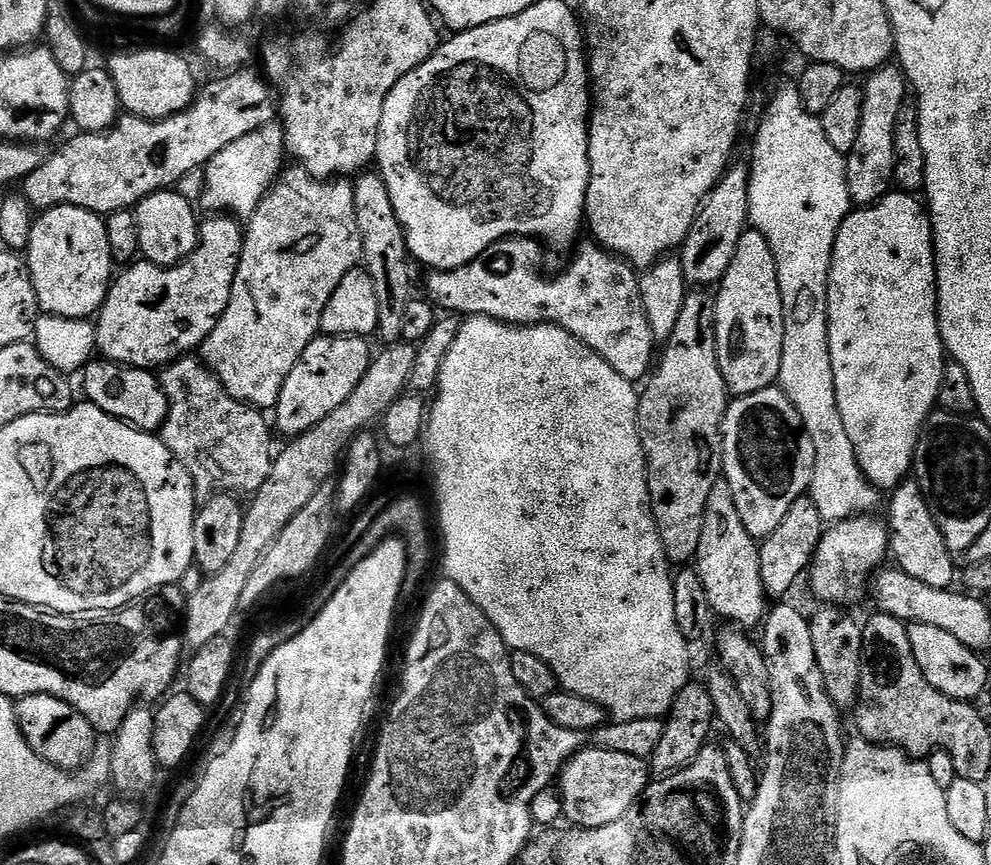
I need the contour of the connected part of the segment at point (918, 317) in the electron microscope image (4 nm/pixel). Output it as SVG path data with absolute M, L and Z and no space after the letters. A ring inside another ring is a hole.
M892 190L874 204L849 211L832 247L832 265L828 279L828 341L830 362L834 366L838 414L842 414L846 434L850 434L850 442L854 442L854 454L858 458L858 466L866 474L866 478L880 490L895 488L913 471L916 443L926 418L937 407L938 390L942 386L942 370L946 363L944 339L940 336L940 310L936 307L936 246L932 235L932 222L925 205L921 201L919 204L916 199L915 195Z

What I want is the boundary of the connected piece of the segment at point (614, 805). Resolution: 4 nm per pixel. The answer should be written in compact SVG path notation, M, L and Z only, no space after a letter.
M581 747L564 765L558 777L558 791L563 819L569 825L582 828L601 828L626 814L638 803L650 783L650 768L639 756L613 752L610 748Z

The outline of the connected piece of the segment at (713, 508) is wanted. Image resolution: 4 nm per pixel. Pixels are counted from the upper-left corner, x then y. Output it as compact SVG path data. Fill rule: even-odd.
M723 478L716 481L710 498L706 498L706 518L702 518L702 538L698 538L694 567L702 578L702 586L706 586L706 598L717 617L722 616L732 626L763 625L770 600L762 586L760 544L746 530L738 506L734 506L734 494L730 494L730 486Z

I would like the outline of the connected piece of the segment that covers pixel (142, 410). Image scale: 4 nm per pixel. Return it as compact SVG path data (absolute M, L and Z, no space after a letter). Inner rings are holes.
M93 358L82 369L83 376L84 392L88 395L85 396L87 403L98 406L98 410L102 410L106 414L117 416L125 424L130 424L133 428L140 429L141 432L156 434L163 429L166 414L168 413L168 399L160 385L159 375L155 371L146 368L130 368L122 364L115 364L112 360Z

